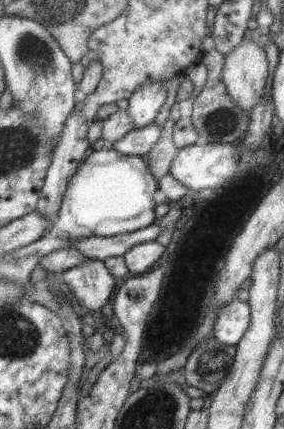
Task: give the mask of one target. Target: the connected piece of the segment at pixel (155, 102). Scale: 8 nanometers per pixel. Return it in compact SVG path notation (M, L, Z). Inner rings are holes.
M162 81L143 82L127 98L126 110L132 119L133 126L142 128L152 124L164 100L166 100L166 87L162 85Z

